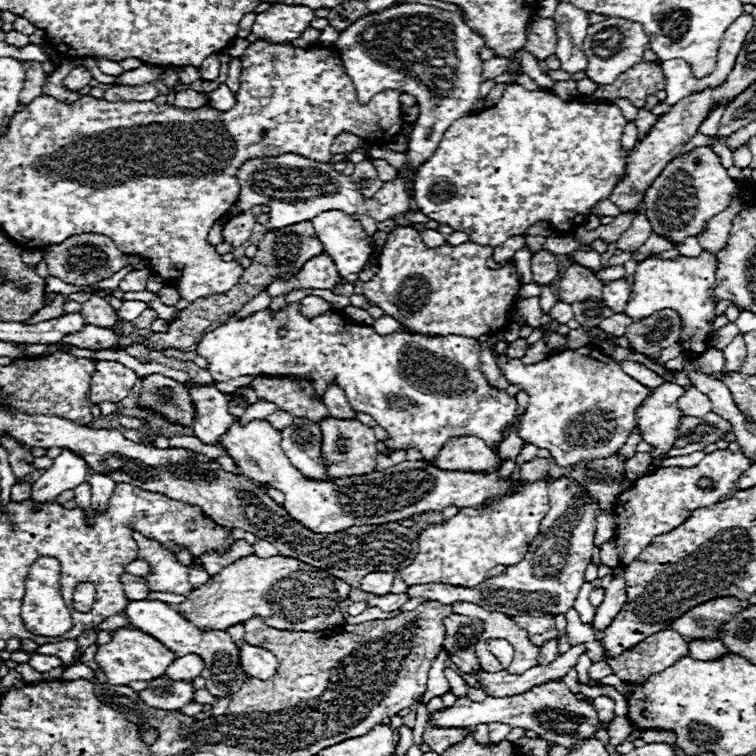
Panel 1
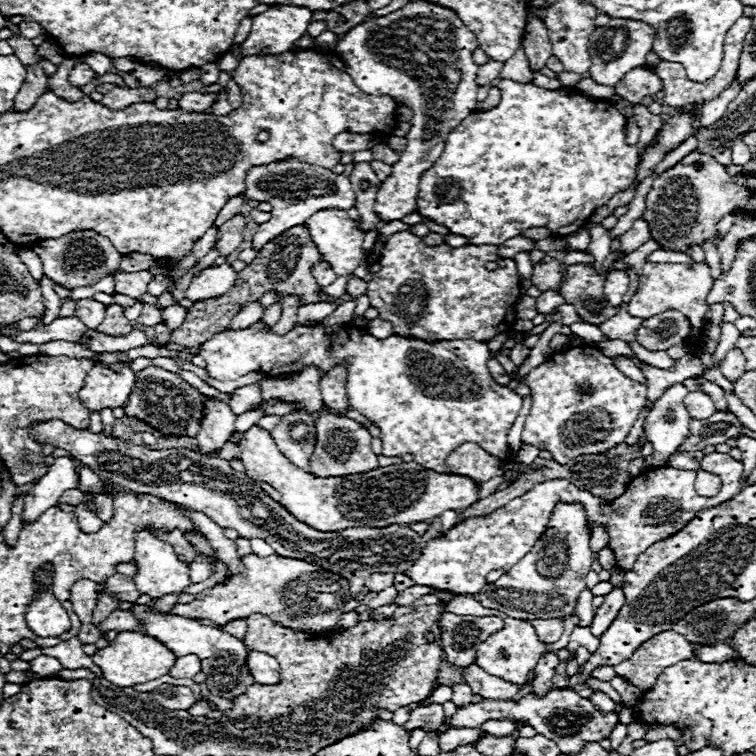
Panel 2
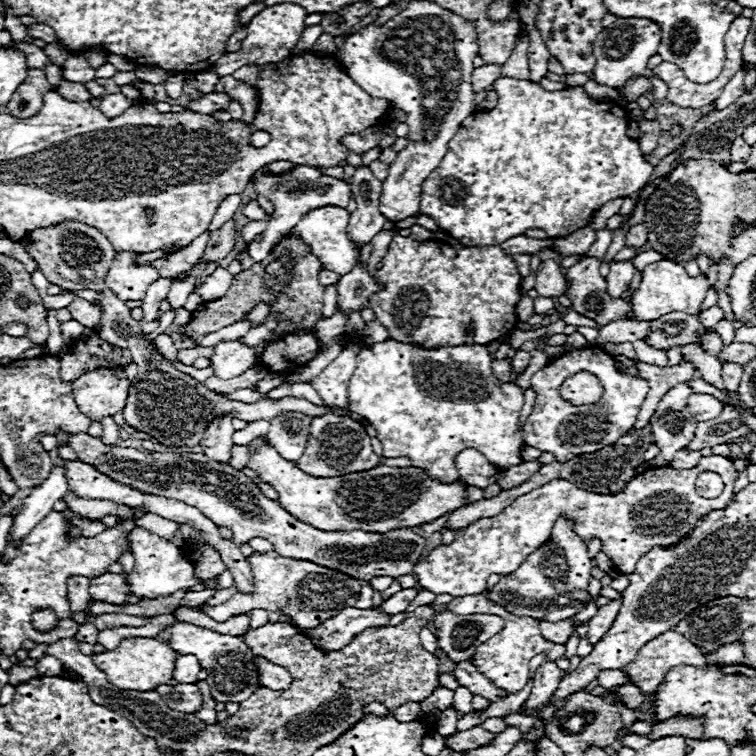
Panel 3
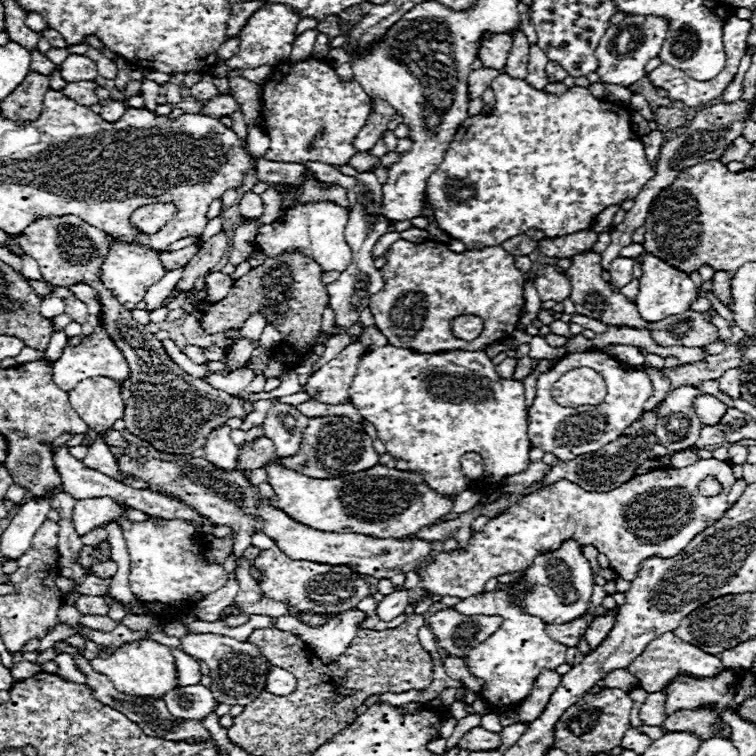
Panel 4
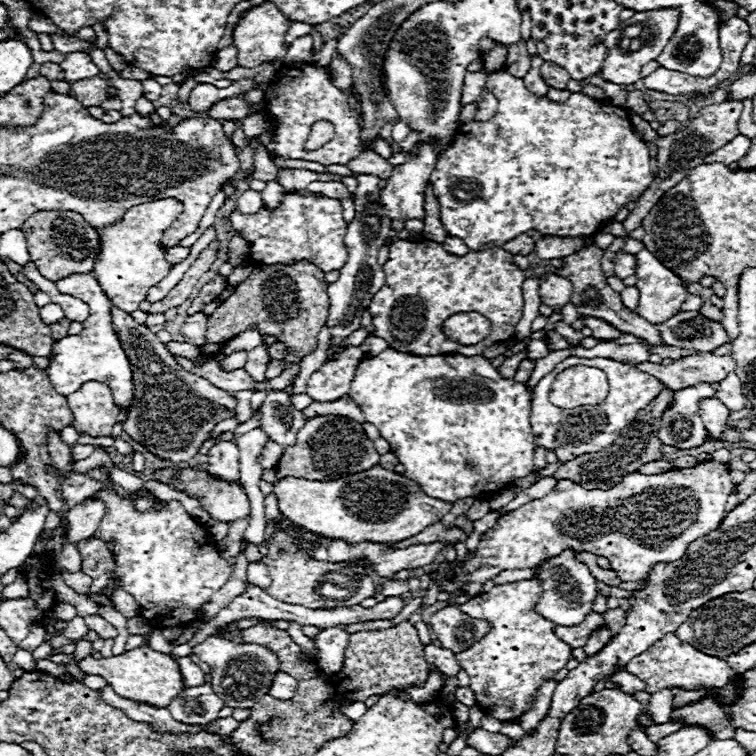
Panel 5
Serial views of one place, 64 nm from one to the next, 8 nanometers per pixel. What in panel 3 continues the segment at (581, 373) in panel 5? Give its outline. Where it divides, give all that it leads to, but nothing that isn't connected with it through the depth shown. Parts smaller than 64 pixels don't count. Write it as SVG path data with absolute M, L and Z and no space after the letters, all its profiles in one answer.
M582 372L582 374L576 374L576 376L568 378L560 388L560 394L576 406L598 402L602 392L604 390L602 390L598 378L590 372Z

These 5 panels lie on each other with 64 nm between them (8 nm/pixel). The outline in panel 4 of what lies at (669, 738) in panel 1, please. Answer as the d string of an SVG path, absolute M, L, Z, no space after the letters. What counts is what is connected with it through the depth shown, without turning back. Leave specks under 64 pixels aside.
M700 708L700 710L678 710L674 714L670 714L662 728L666 732L676 732L676 730L688 730L692 734L696 734L698 738L712 738L716 736L716 732L712 730L712 724L716 722L716 714L708 708Z

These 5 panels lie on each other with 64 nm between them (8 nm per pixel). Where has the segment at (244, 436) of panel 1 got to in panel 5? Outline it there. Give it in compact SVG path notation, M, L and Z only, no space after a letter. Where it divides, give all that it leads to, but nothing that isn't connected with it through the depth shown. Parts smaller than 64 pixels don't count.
M372 466L360 474L330 482L286 476L274 482L274 494L280 512L294 524L326 538L344 538L348 542L400 542L440 522L452 508L450 502L440 502L424 494L424 490L404 474L396 474L382 466Z

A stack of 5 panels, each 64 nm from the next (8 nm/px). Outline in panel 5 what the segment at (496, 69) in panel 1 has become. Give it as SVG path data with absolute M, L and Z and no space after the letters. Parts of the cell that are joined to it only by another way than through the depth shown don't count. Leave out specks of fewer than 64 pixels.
M468 72L466 74L466 78L464 78L464 102L462 102L462 106L472 104L472 102L476 102L482 96L482 92L486 90L488 74L490 72Z

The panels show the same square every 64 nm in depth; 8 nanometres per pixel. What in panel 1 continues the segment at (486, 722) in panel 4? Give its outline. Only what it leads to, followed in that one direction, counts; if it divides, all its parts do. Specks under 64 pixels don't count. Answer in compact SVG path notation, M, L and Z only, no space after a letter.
M495 722L487 725L489 729L489 738L492 742L500 742L500 740L504 740L511 730L510 726L506 726L506 724L502 723Z

